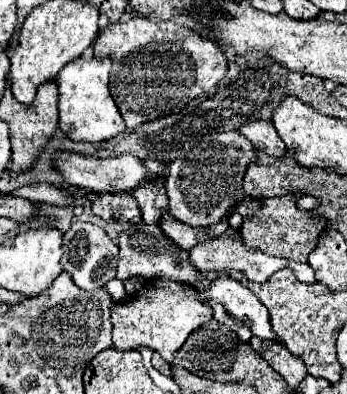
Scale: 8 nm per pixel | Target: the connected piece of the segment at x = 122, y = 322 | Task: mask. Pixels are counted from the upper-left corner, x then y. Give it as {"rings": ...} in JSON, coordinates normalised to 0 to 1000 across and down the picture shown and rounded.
{"rings":[[[499,711],[418,716],[418,726],[366,761],[366,777],[320,777],[326,883],[360,893],[418,878],[493,924],[499,898],[527,878],[539,853],[568,827],[614,807],[614,787],[597,772],[579,772],[568,751],[568,736],[545,721],[516,721]]]}

